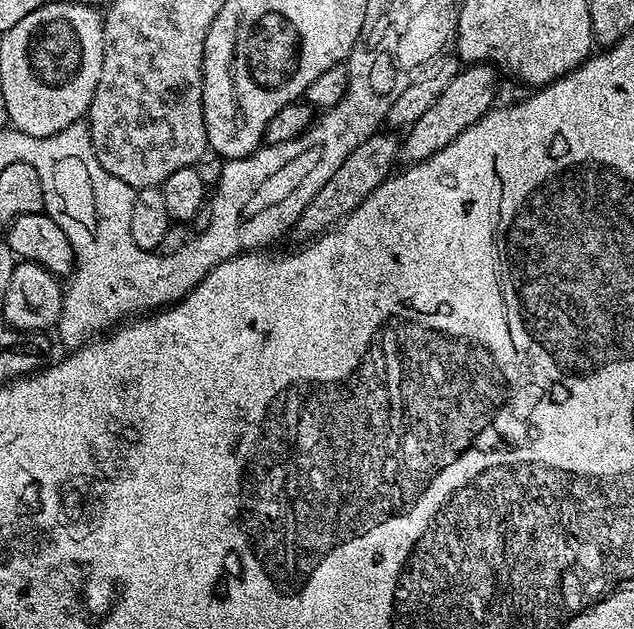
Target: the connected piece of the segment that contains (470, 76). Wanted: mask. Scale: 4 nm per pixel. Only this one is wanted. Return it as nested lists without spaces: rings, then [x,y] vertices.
[[[490,64],[461,67],[454,82],[450,82],[450,86],[446,86],[446,90],[438,94],[434,106],[430,106],[430,110],[426,110],[426,114],[422,114],[422,118],[418,118],[403,133],[399,163],[404,166],[421,164],[426,158],[438,154],[438,150],[450,146],[450,142],[454,142],[458,134],[462,134],[471,124],[475,124],[480,117],[487,114],[493,107],[492,99],[496,96],[496,76],[498,77],[497,69]]]

